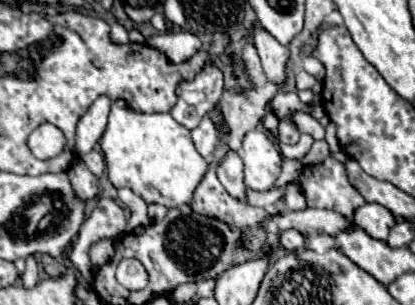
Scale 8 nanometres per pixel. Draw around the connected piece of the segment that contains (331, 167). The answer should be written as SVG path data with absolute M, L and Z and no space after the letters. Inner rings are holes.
M327 157L323 163L303 169L301 189L307 197L309 207L331 209L347 219L353 217L355 209L365 205L365 199L349 183L345 165L333 157Z

